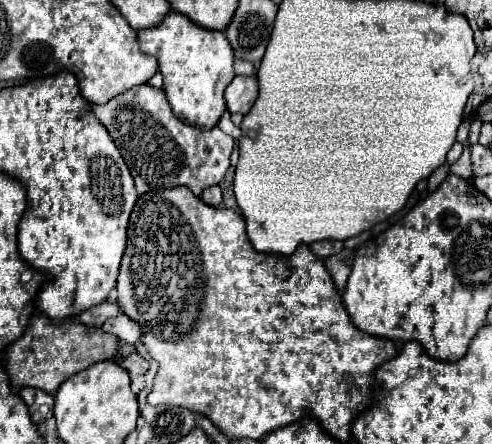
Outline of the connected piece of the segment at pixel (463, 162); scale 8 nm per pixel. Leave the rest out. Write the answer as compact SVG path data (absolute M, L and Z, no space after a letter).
M465 148L463 154L461 154L461 158L451 166L451 174L461 176L461 178L465 178L465 180L473 178L473 168L471 168L471 154L469 154L469 148Z

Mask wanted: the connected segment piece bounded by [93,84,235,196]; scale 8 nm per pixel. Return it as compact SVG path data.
M149 84L133 88L107 104L93 106L93 112L105 124L125 158L139 196L149 190L177 186L187 186L195 196L199 196L203 188L219 184L229 168L229 156L235 140L219 128L201 130L187 126L173 116L165 92L151 88Z

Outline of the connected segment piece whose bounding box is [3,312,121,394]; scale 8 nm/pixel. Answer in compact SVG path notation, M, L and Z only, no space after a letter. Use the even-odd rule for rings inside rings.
M35 312L29 320L25 336L13 342L3 356L7 374L11 378L11 386L15 390L31 386L55 394L59 384L67 380L71 374L89 368L101 360L113 360L119 352L119 340L113 334L103 332L101 328L91 328L75 320L53 322L45 314Z

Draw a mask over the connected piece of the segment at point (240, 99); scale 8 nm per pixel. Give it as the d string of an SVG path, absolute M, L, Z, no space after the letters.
M235 76L225 90L229 112L247 114L257 100L259 84L255 76Z

